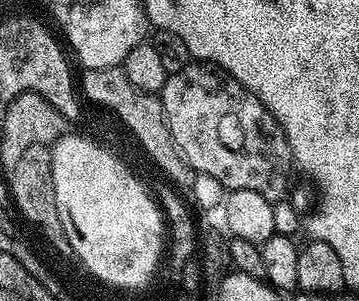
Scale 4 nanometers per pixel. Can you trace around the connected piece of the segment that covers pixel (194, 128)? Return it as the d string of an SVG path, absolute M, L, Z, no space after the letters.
M192 62L185 70L170 73L161 93L163 113L171 131L171 137L187 165L201 175L212 175L230 191L253 190L269 201L288 199L287 187L291 184L293 161L291 147L283 133L283 127L269 114L259 97L224 68L206 62Z

